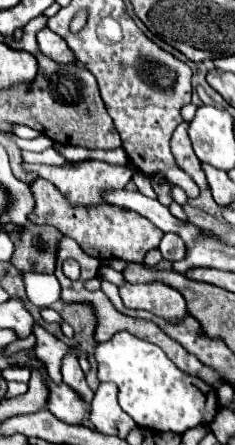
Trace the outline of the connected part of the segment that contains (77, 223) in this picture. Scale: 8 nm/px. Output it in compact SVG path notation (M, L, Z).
M40 178L30 188L32 188L34 198L36 198L36 208L28 216L28 220L36 222L36 224L56 226L58 230L62 230L62 234L76 240L86 254L90 254L98 260L102 260L102 258L122 258L126 262L142 262L144 254L150 248L158 248L158 244L164 236L162 230L158 230L148 218L140 216L134 210L126 210L126 208L112 206L112 204L90 206L90 208L70 206L56 186L52 186L50 182L40 180Z

